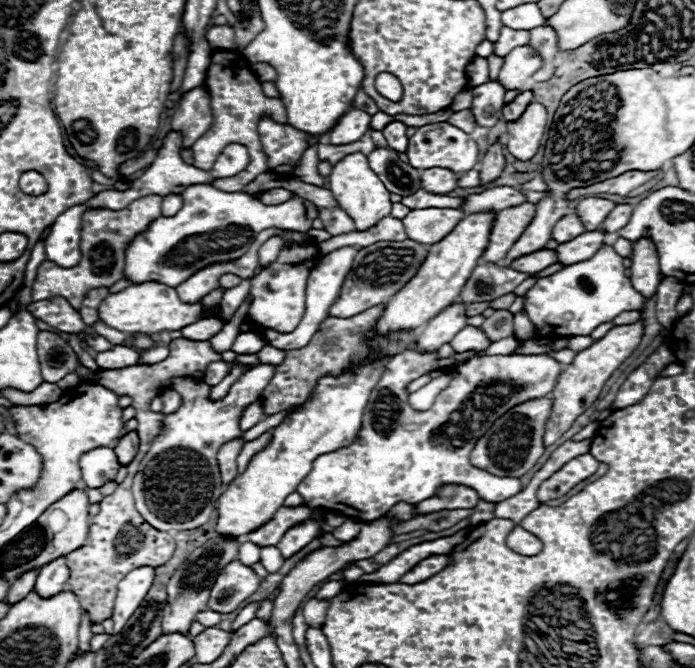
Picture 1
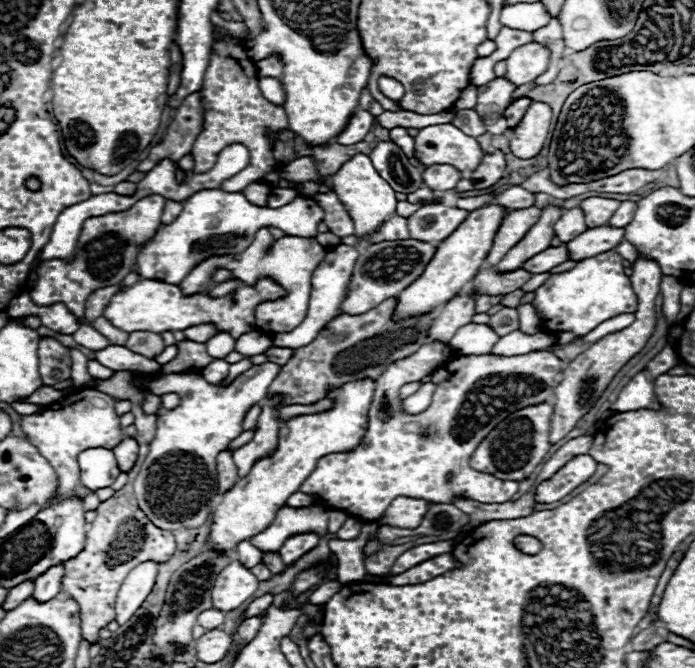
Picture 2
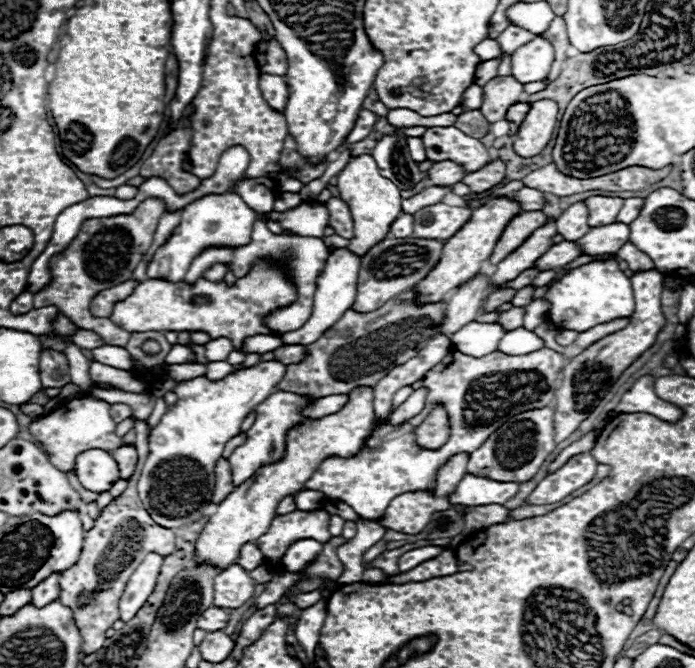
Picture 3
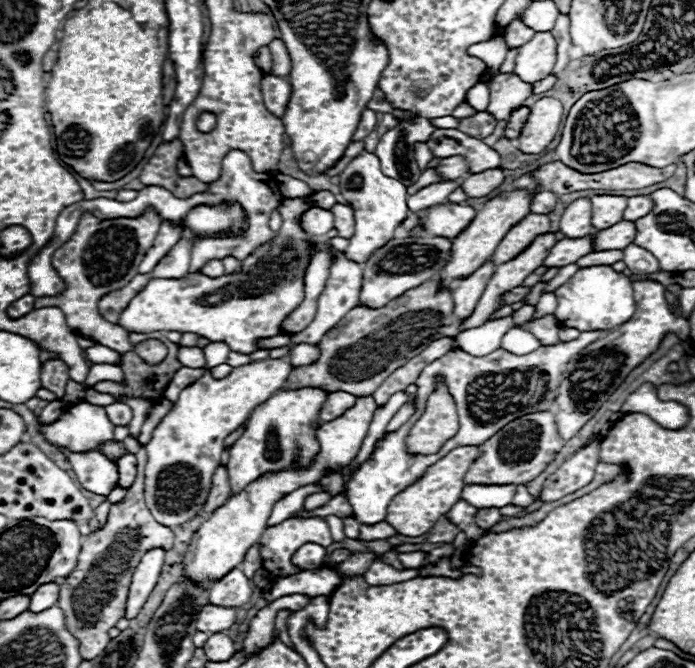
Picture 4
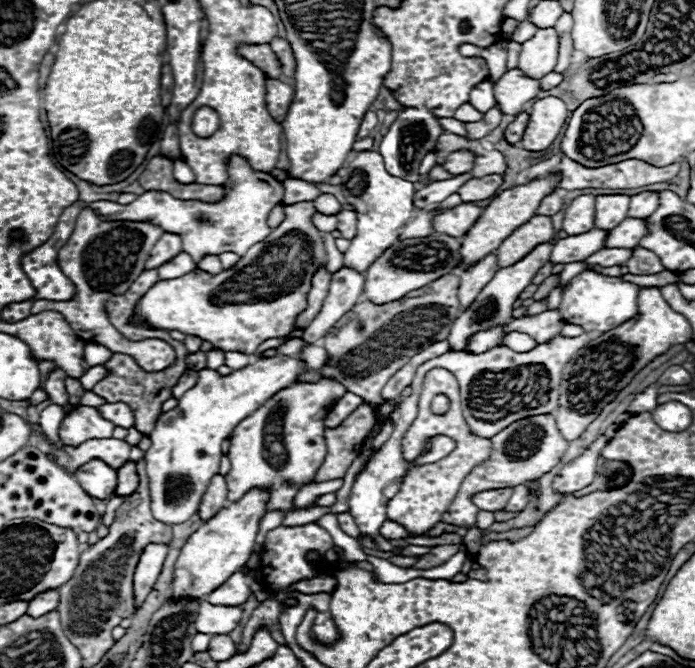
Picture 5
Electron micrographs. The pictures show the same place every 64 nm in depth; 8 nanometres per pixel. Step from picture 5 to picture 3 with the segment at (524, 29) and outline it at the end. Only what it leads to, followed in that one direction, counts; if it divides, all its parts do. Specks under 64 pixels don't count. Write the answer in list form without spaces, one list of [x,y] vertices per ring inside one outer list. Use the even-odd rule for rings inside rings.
[[[510,24],[500,36],[498,36],[498,42],[500,42],[500,48],[506,52],[506,54],[512,54],[516,48],[520,48],[522,44],[528,44],[530,40],[534,40],[536,34],[532,34],[530,30],[524,30],[516,24]]]

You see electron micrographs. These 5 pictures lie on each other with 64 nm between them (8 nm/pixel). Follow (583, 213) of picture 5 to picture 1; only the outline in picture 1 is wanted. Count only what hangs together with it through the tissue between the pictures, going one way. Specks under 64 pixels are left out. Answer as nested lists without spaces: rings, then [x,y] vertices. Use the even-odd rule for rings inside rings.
[[[572,212],[572,214],[566,214],[562,220],[558,220],[558,224],[552,230],[552,238],[562,244],[562,242],[568,242],[568,240],[580,236],[582,232],[586,232],[582,220],[578,218],[576,212]]]

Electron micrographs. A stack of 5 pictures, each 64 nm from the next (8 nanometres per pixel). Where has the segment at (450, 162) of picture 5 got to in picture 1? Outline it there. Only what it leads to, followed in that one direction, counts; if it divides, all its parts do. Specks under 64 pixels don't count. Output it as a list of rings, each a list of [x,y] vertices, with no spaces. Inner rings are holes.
[[[428,168],[422,172],[422,188],[434,194],[448,194],[456,188],[458,176],[456,172],[450,172],[448,168]]]

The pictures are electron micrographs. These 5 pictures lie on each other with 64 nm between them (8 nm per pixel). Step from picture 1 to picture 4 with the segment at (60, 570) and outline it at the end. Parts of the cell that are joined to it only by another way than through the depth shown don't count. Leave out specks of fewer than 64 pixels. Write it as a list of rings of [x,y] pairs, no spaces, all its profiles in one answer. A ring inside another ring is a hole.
[[[44,584],[32,594],[30,600],[30,610],[32,612],[42,612],[46,608],[52,608],[58,602],[58,584]]]

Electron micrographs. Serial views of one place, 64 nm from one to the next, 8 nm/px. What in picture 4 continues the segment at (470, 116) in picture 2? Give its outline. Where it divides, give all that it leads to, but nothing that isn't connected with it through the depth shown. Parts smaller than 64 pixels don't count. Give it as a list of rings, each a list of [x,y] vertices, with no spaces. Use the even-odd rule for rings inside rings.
[[[478,112],[476,116],[472,118],[462,118],[460,120],[460,130],[472,138],[478,138],[478,140],[484,140],[486,136],[490,136],[496,128],[498,120],[488,114],[488,112]]]

